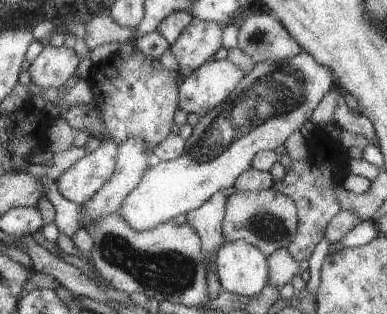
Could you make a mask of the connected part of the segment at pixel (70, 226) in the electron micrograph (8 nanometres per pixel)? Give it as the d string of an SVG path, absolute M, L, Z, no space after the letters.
M45 176L39 179L40 182L45 185L45 196L51 200L55 208L54 222L58 230L64 235L67 235L70 239L73 239L73 235L75 235L81 227L79 213L81 212L82 206L65 199L63 195L59 193L55 180Z

